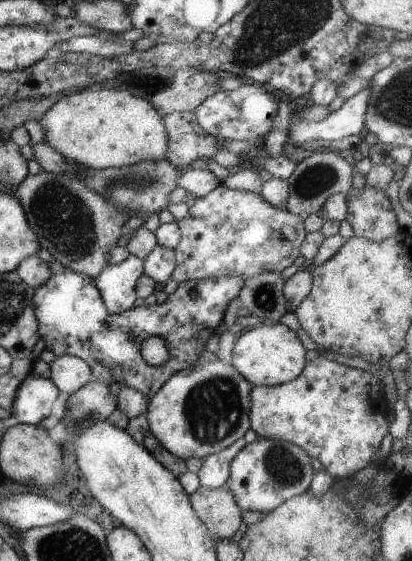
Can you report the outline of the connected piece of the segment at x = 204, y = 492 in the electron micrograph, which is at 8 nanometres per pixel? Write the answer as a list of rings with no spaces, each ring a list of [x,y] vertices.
[[[202,485],[190,495],[191,506],[217,541],[231,538],[242,523],[241,507],[232,492],[222,486],[207,488]]]

